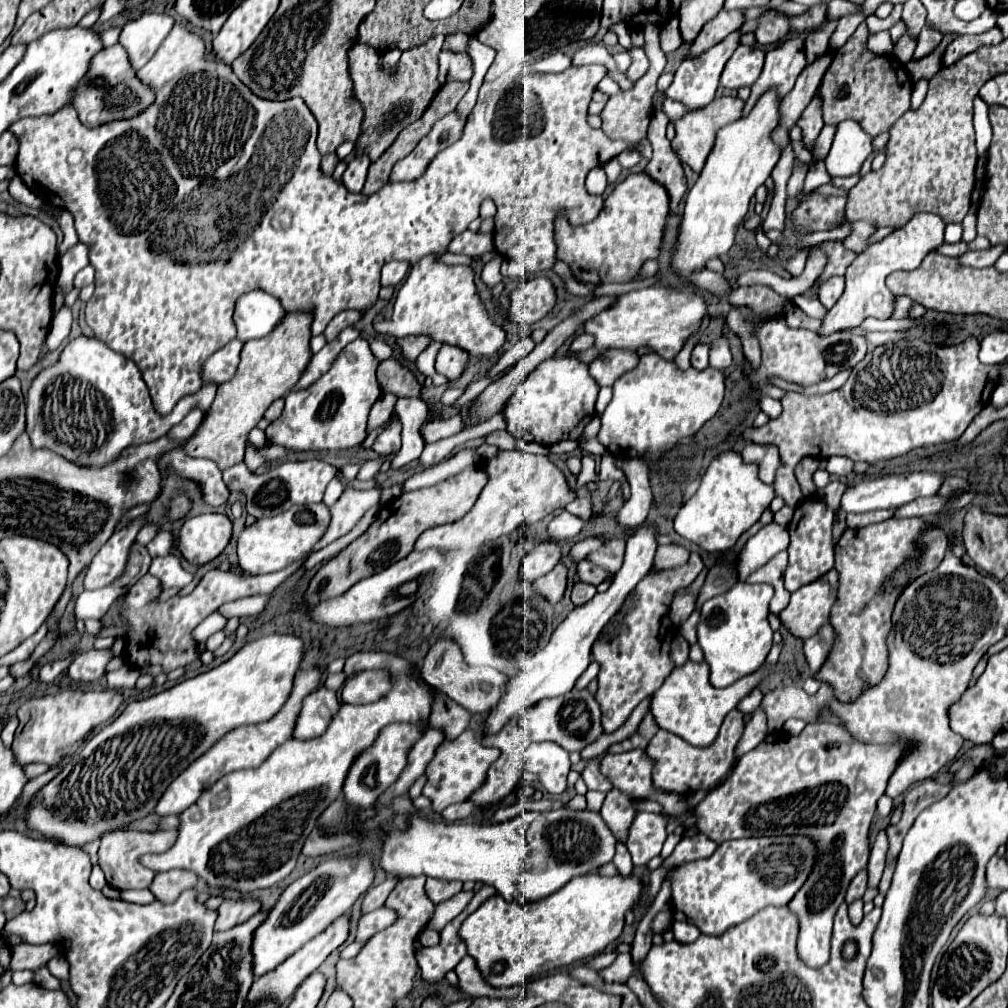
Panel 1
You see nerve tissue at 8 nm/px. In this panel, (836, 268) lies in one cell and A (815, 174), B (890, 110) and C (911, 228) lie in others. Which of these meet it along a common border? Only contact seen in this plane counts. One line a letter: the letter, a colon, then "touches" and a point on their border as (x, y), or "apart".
A: apart
B: apart
C: touches (849, 265)

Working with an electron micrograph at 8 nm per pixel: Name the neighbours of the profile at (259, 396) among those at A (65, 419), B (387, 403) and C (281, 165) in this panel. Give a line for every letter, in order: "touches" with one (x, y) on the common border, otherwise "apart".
A: touches (213, 400)
B: apart
C: touches (305, 313)

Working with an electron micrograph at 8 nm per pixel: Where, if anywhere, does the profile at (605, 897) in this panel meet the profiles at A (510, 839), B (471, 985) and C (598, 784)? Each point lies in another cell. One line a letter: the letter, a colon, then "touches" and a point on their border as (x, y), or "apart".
A: touches (562, 885)
B: touches (485, 979)
C: apart

